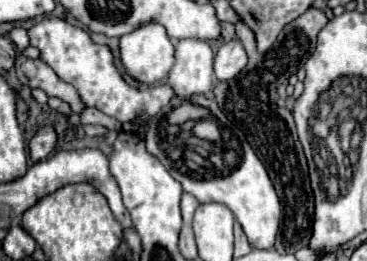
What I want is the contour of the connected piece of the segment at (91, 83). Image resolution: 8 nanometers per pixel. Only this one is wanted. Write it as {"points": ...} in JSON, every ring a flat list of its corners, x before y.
{"points":[[46,17,40,23,36,23,30,31,30,45,40,49,40,59,48,63,56,75,64,81,70,83,78,89,78,95,82,97,86,107,96,107,102,113,118,119,118,121,132,121,140,111,148,113,150,117,156,115,168,101,174,97,174,91,168,85,156,85,150,89,136,89,130,87,114,67,114,57,106,45,96,45,90,35,80,29,70,25,64,19,54,19]]}

